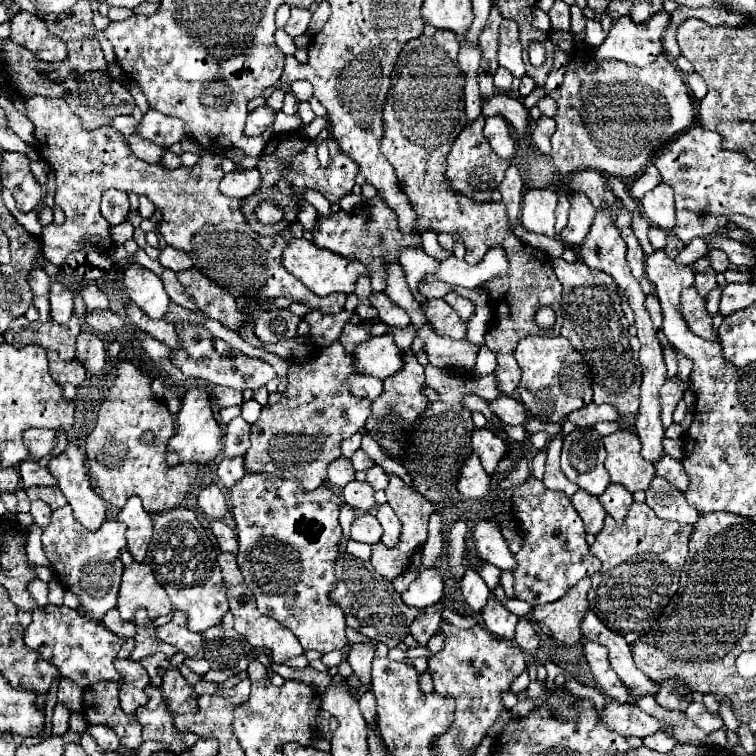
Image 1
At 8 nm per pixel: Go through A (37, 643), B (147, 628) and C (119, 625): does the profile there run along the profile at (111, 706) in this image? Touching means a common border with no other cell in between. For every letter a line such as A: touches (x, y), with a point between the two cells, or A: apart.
A: touches (102, 681)
B: apart
C: apart

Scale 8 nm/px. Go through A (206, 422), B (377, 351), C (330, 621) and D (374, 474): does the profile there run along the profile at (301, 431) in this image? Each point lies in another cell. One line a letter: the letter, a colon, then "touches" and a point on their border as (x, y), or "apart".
A: apart
B: touches (355, 362)
C: touches (288, 478)
D: apart

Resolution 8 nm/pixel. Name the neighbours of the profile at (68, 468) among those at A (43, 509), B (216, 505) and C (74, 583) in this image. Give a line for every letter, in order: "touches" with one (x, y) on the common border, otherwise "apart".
A: apart
B: apart
C: touches (80, 522)

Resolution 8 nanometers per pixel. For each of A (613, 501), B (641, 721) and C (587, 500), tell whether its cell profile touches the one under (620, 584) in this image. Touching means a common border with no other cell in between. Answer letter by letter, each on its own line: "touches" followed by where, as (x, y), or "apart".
A: touches (623, 518)
B: apart
C: touches (602, 525)

